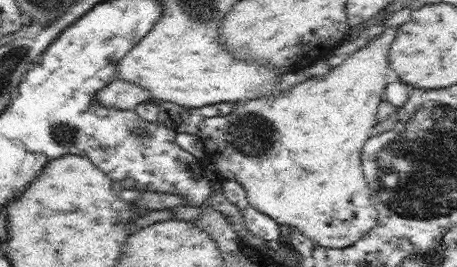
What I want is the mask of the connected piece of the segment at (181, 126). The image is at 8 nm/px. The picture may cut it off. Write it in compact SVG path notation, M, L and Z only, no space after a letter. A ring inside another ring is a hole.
M156 101L159 109L157 121L175 129L177 132L197 135L199 125L207 118L230 113L238 103L204 105L202 107L184 107L168 101Z

